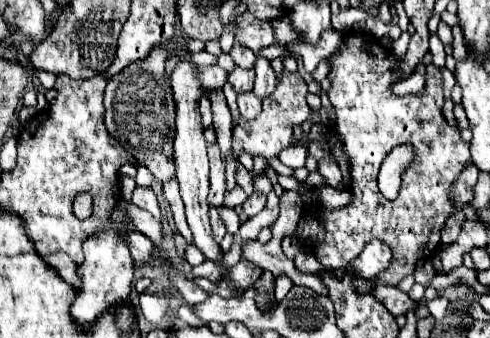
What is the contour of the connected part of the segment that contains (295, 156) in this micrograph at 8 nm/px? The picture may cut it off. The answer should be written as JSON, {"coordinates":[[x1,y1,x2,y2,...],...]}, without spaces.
{"coordinates":[[303,144,297,146,289,146,287,150,281,152,281,162,291,166,291,168,301,168,307,160,307,148]]}

